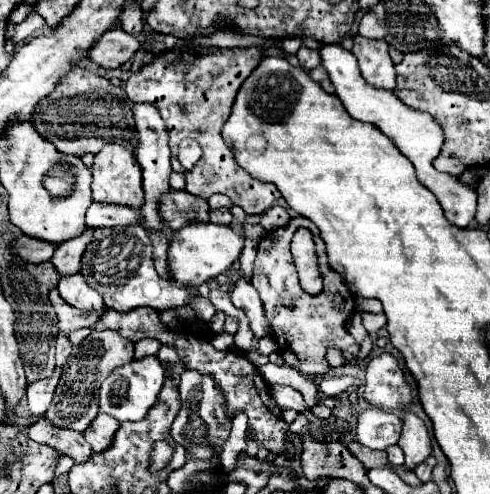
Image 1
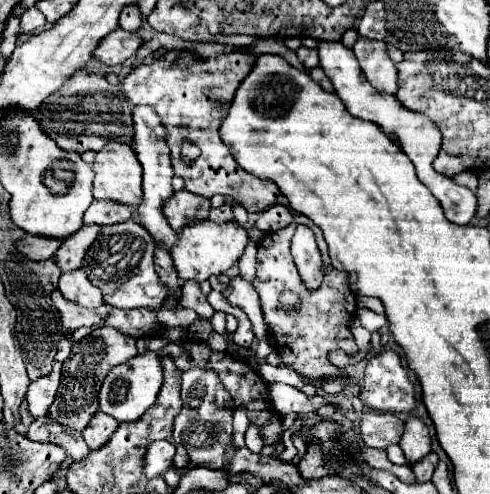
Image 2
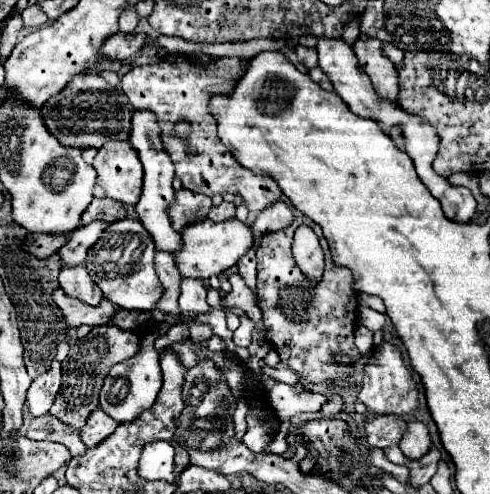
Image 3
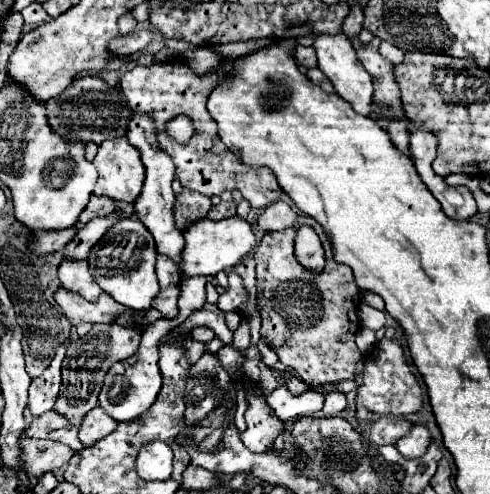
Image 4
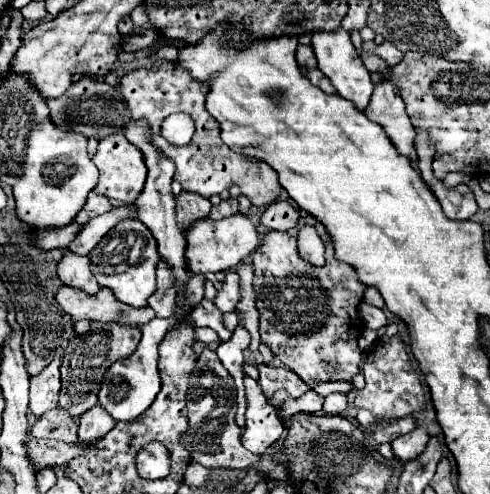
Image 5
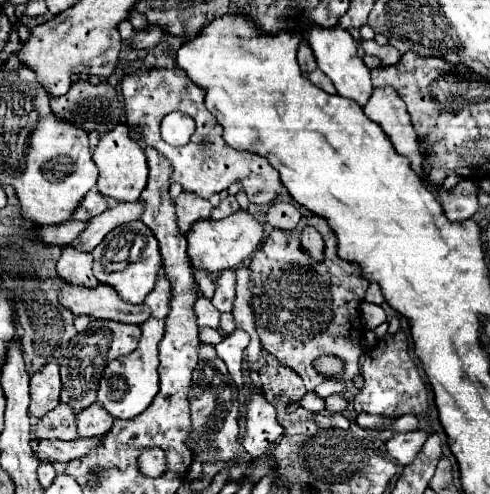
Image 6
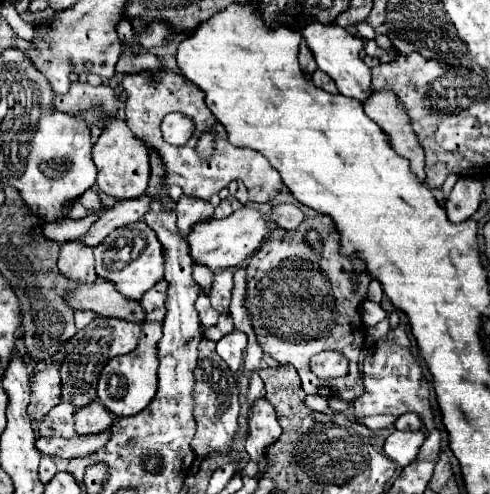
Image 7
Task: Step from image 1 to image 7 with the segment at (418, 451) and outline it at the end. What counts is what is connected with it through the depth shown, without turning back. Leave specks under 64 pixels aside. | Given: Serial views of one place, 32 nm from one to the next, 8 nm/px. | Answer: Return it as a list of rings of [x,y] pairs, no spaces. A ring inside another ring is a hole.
[[[394,430],[384,442],[384,454],[390,460],[394,460],[400,468],[404,468],[410,462],[414,462],[424,438],[426,436],[422,432],[400,432],[400,430]]]

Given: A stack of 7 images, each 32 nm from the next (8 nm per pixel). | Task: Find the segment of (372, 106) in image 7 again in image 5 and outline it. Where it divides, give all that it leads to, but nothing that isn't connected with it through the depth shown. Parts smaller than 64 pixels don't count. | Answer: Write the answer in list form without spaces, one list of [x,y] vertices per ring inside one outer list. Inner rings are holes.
[[[390,82],[376,86],[364,114],[372,122],[376,122],[384,128],[384,132],[388,134],[388,138],[392,140],[396,150],[402,156],[410,158],[414,170],[418,170],[418,154],[416,154],[416,146],[414,146],[416,130],[410,124],[404,100],[400,98],[396,86],[392,86]]]

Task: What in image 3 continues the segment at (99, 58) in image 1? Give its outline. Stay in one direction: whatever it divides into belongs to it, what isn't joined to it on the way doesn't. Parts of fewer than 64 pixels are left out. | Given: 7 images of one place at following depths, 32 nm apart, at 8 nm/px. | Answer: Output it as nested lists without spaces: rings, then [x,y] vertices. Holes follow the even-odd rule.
[[[118,32],[118,36],[112,36],[106,42],[104,58],[108,58],[108,60],[126,60],[126,58],[134,56],[136,52],[140,52],[146,44],[148,44],[146,34],[140,34],[140,32],[122,34],[122,32]]]

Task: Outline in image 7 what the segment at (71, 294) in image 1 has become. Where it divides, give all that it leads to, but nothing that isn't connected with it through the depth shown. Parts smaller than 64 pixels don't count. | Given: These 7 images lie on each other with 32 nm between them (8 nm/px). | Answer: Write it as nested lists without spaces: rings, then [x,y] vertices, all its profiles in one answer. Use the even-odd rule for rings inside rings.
[[[70,240],[60,246],[58,268],[64,276],[92,284],[96,280],[94,270],[94,248],[82,244],[80,240]]]

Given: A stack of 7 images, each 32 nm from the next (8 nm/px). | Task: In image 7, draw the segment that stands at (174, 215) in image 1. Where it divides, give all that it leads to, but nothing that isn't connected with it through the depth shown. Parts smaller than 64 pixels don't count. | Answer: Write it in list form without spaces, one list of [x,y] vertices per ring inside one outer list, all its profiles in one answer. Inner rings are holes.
[[[182,196],[176,202],[176,216],[178,216],[176,226],[178,226],[180,234],[188,236],[198,222],[210,220],[214,216],[214,208],[212,208],[210,202],[196,200],[196,198],[190,198],[190,196]]]

